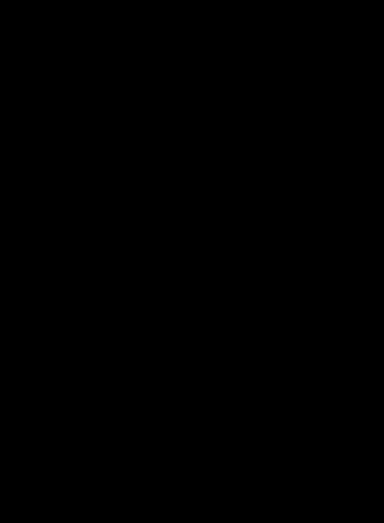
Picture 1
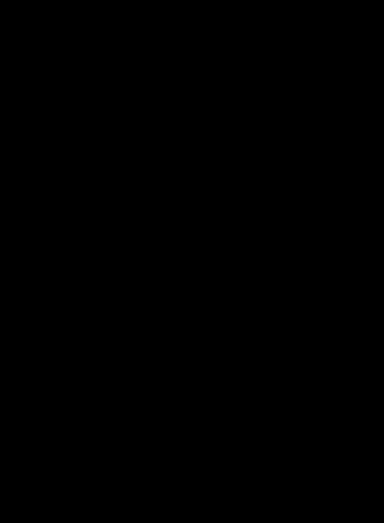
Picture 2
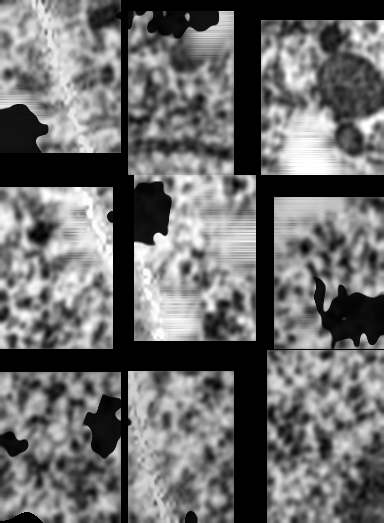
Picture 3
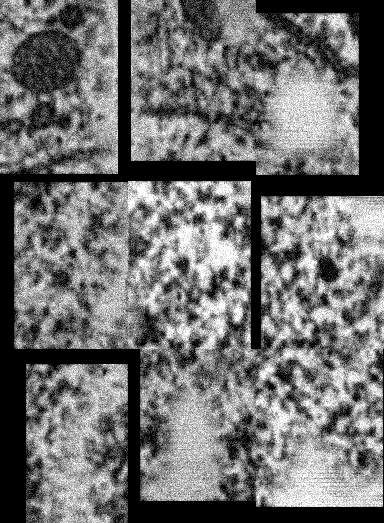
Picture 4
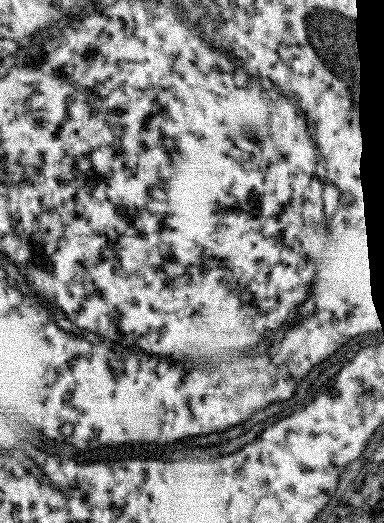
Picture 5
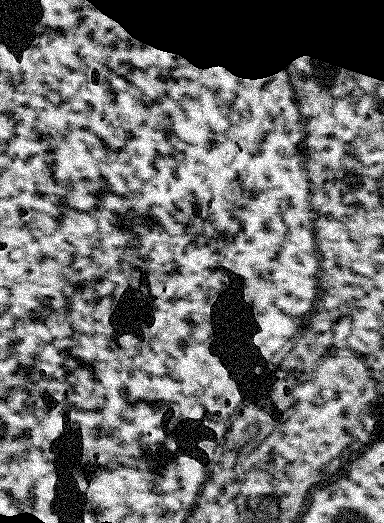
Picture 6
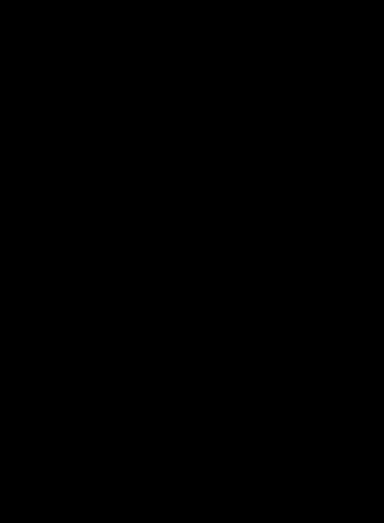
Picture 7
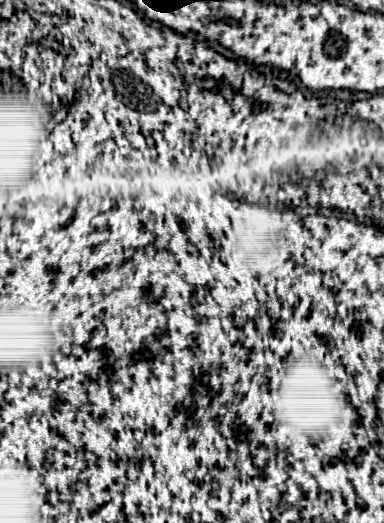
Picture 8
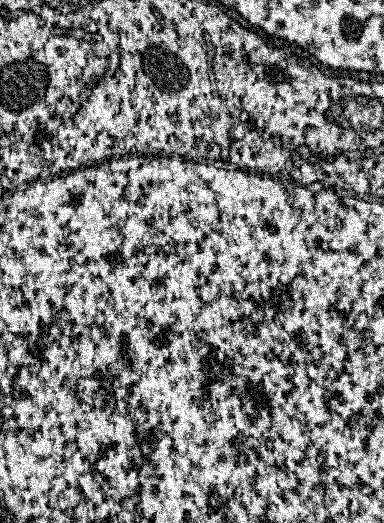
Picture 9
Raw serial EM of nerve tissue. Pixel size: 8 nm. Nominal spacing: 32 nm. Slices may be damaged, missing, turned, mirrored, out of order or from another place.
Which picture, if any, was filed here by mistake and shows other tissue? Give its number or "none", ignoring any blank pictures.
5

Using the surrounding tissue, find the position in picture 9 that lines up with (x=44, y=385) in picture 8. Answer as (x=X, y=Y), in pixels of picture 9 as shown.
(x=65, y=373)

